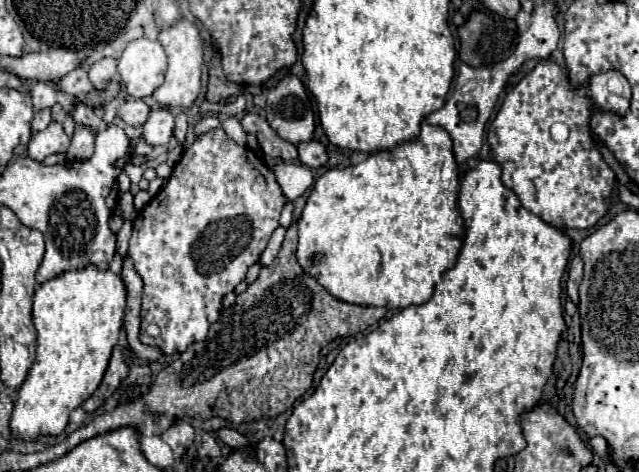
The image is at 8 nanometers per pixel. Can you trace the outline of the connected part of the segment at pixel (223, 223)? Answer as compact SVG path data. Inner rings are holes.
M211 129L203 135L199 135L195 139L195 143L191 147L187 147L183 151L183 157L181 161L175 165L173 169L173 175L167 179L167 185L149 201L149 205L141 211L141 225L133 225L133 235L129 239L129 255L135 263L135 269L137 273L141 275L143 283L145 283L145 291L143 291L143 309L141 309L141 343L145 345L151 345L151 347L157 347L161 349L163 355L179 355L183 353L191 343L195 341L203 341L207 337L207 331L209 331L209 325L215 323L219 317L221 317L221 311L223 311L223 297L233 291L241 281L245 281L245 275L249 271L251 265L255 265L261 257L261 253L265 251L267 243L269 243L269 237L271 233L279 227L279 215L281 215L281 209L285 205L285 195L273 175L273 171L263 163L261 157L257 157L251 149L247 147L241 147L237 145L223 129ZM147 325L157 325L159 327L159 337L151 337L147 335Z

